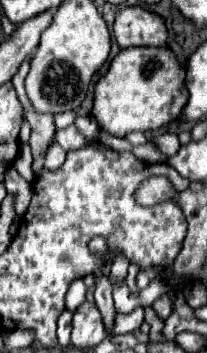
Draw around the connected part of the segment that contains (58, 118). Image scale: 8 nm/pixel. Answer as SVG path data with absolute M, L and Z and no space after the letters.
M74 111L62 112L54 116L54 125L58 129L65 128L74 123L77 115Z

